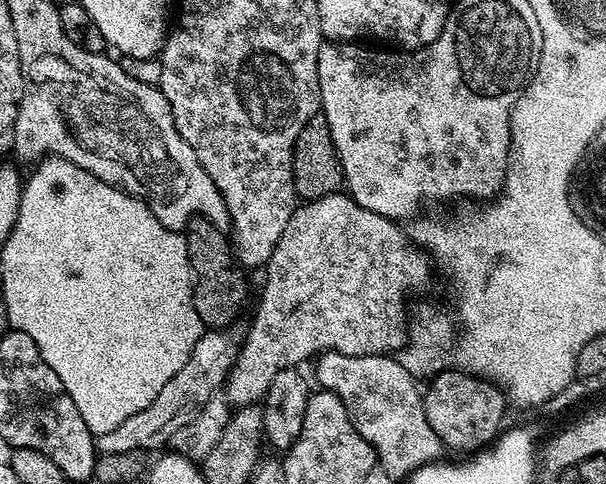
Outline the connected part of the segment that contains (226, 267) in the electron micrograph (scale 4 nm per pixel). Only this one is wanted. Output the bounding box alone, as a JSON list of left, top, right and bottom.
[186,218,248,330]

